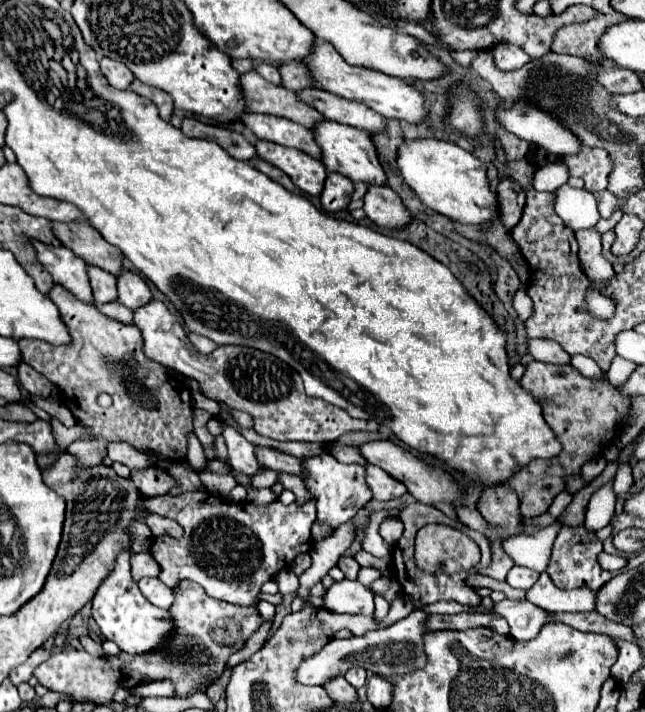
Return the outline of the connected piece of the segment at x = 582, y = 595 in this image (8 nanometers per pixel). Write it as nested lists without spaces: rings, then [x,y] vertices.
[[[542,572],[538,582],[526,592],[528,602],[550,612],[592,612],[596,608],[596,590],[572,588],[560,590],[550,580],[548,572]]]

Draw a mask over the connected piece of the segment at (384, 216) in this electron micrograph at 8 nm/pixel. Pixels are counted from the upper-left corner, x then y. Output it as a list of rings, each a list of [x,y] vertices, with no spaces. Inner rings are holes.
[[[368,186],[364,198],[364,212],[374,224],[386,228],[400,228],[408,220],[412,220],[400,196],[388,186]]]

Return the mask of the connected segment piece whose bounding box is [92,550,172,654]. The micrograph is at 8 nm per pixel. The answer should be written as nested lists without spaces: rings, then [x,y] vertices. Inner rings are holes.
[[[124,550],[116,558],[116,570],[104,580],[104,584],[98,588],[94,600],[92,600],[92,618],[96,620],[100,632],[104,638],[118,644],[120,650],[140,654],[148,652],[152,648],[162,648],[164,638],[168,632],[172,632],[172,622],[168,616],[168,610],[160,610],[152,606],[138,590],[138,584],[132,578],[130,572],[130,550]]]

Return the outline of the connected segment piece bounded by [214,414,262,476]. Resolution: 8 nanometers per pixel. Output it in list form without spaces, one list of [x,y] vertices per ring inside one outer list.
[[[220,414],[214,418],[222,426],[222,436],[224,436],[226,448],[228,448],[228,464],[248,476],[254,476],[262,468],[254,458],[254,446],[234,426],[224,422],[224,418]]]

